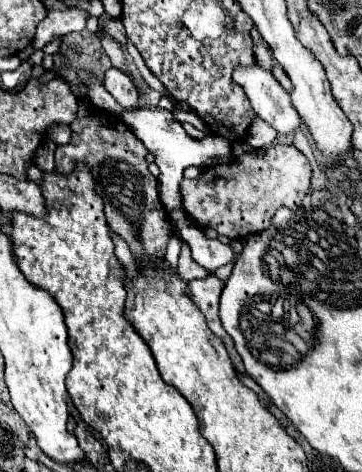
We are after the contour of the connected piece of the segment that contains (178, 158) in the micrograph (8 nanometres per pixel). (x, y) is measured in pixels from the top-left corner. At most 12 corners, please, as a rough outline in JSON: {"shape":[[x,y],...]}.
{"shape":[[159,106],[123,110],[123,122],[155,154],[167,212],[181,208],[189,166],[231,162],[215,134],[191,138]]}

